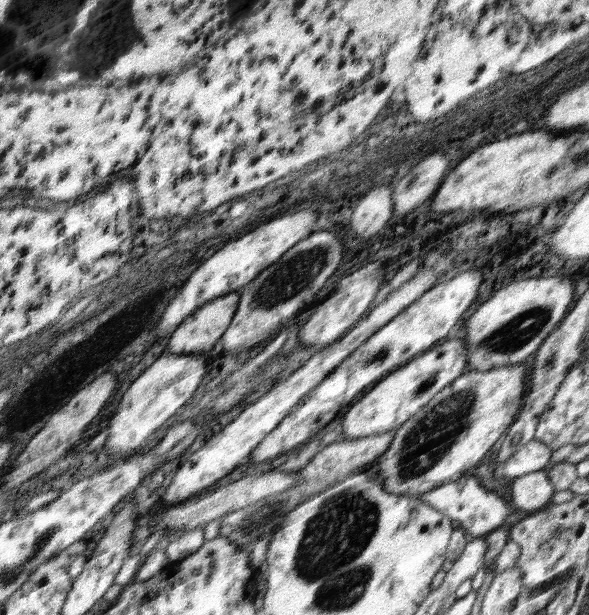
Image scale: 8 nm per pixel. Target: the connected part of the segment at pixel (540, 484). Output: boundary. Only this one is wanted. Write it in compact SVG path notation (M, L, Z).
M545 469L528 473L511 481L514 505L526 512L536 512L552 504L554 487Z

